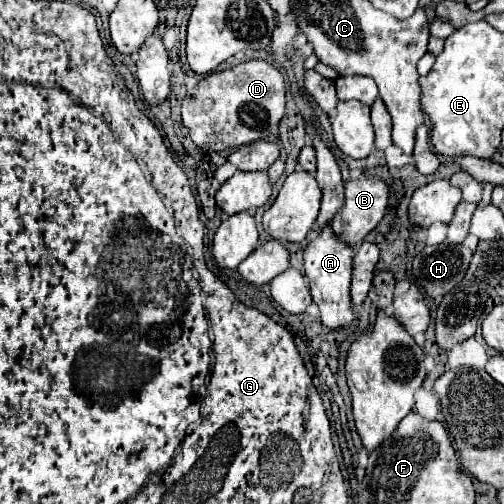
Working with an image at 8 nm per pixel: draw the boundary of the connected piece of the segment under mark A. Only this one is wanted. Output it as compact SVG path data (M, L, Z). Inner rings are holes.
M326 224L318 238L312 240L304 248L304 266L306 266L306 278L310 284L310 292L314 296L314 302L320 308L320 318L326 328L340 328L344 324L350 324L354 320L352 308L350 308L350 278L352 278L352 246L344 240L338 240L332 226Z

